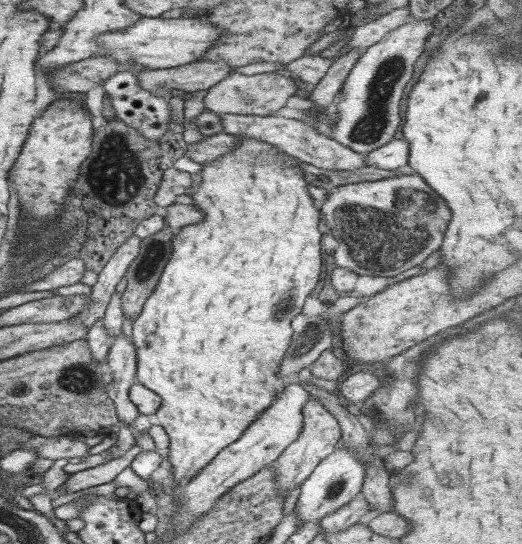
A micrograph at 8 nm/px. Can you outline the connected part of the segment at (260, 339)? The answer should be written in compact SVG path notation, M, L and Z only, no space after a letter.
M239 136L238 144L219 159L202 164L197 173L194 186L188 194L191 203L203 215L199 223L184 225L174 232L171 238L171 257L163 267L153 292L143 303L139 315L132 323L131 342L135 350L136 370L135 381L153 391L161 399L161 406L152 416L168 437L168 461L171 464L171 474L175 481L185 478L191 480L208 461L211 461L224 447L233 443L244 429L267 409L275 397L276 371L284 353L291 343L293 331L290 321L300 314L303 302L313 291L321 273L321 242L319 229L320 210L313 205L309 196L308 183L304 180L302 171L298 168L298 159L280 152L271 144Z

